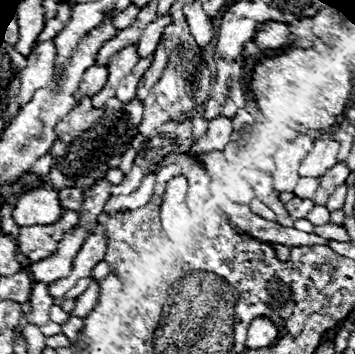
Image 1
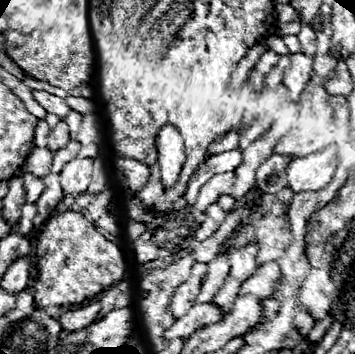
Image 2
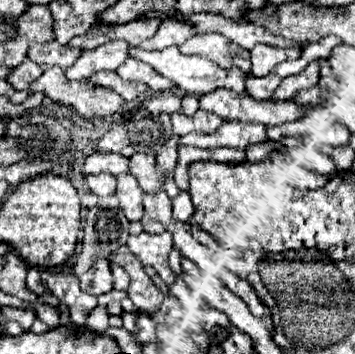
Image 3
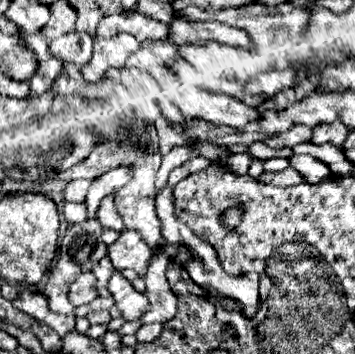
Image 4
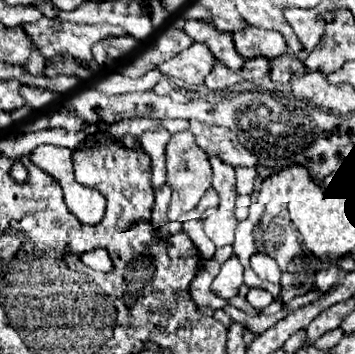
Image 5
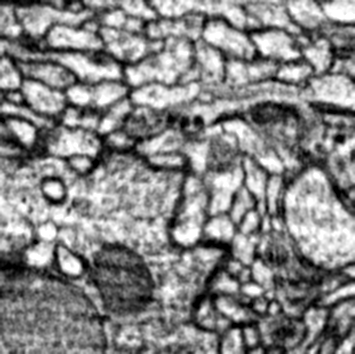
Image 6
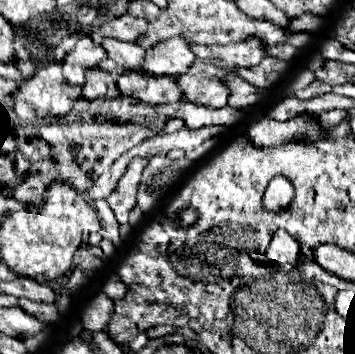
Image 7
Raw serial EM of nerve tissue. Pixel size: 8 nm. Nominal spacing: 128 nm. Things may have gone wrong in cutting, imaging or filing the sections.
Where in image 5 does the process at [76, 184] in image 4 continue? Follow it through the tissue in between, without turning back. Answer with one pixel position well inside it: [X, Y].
[246, 176]

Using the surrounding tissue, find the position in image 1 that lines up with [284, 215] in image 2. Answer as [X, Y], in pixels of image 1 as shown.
[52, 161]

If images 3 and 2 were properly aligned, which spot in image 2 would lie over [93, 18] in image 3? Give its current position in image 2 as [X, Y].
[240, 344]

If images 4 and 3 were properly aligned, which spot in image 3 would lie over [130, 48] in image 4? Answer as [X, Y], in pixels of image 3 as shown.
[136, 47]

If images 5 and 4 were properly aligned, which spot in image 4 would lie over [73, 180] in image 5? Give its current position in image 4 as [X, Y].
[245, 196]

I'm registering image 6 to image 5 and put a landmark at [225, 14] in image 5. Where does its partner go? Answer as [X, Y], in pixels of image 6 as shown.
[251, 22]

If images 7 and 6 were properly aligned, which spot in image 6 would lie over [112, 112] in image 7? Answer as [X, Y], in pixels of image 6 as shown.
[269, 91]

